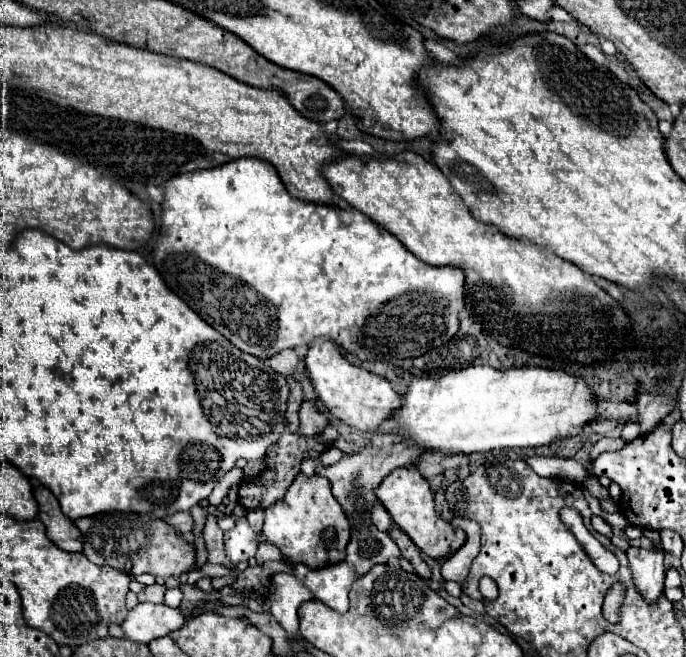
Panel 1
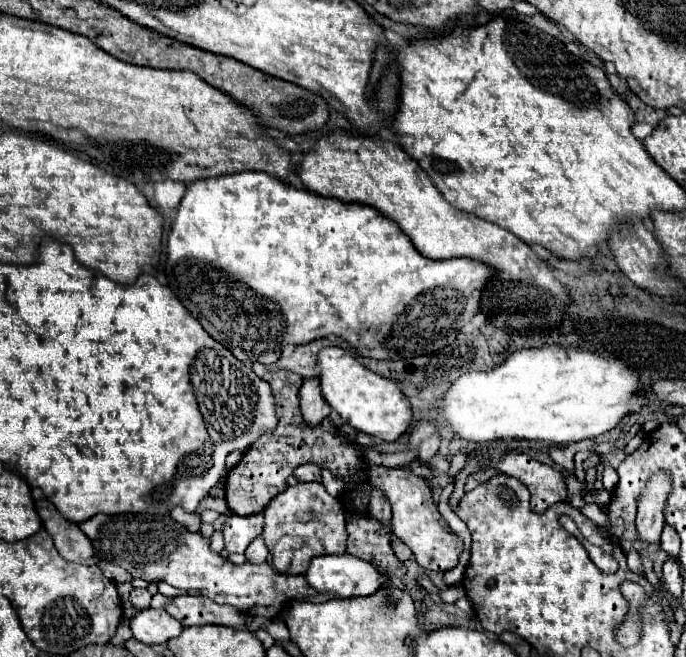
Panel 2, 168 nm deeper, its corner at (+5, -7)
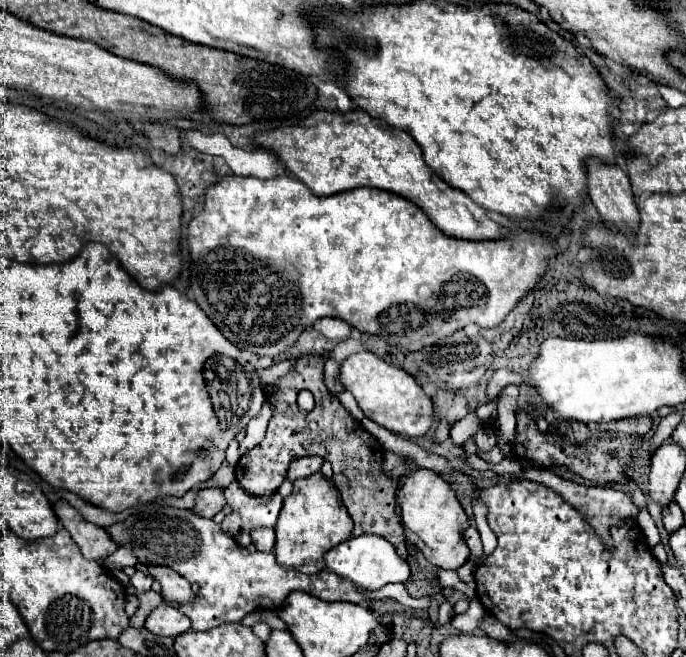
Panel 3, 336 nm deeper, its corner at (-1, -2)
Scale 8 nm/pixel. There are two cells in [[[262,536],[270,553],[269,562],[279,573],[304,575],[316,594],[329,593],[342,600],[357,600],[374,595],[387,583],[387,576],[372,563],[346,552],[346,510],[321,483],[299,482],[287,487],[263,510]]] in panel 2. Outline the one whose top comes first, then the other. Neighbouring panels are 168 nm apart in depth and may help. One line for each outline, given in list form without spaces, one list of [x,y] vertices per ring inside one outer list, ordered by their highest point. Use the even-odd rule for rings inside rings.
[[[299,482],[287,487],[267,504],[263,516],[262,536],[270,553],[269,562],[279,573],[304,575],[312,559],[346,553],[346,510],[340,499],[331,496],[321,483]]]
[[[347,552],[341,555],[322,555],[312,559],[304,576],[306,583],[316,594],[329,593],[334,598],[348,601],[374,595],[388,580],[387,576],[376,570],[372,563],[358,559]]]

